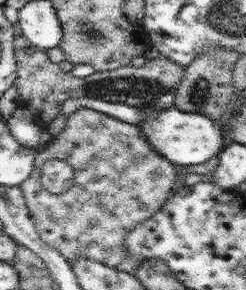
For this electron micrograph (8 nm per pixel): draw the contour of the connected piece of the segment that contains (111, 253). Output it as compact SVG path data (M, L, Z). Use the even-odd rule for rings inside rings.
M80 107L80 111L67 117L64 129L57 137L49 139L43 150L38 151L36 159L36 178L30 175L20 186L25 196L25 203L30 210L34 225L40 238L50 248L54 248L70 263L76 256L88 256L94 261L115 268L122 263L124 257L124 242L126 236L136 224L152 218L165 204L178 175L175 164L164 159L160 153L150 149L142 129L88 107ZM42 159L62 159L70 162L74 170L74 183L66 193L55 196L46 191L40 181L42 175Z

